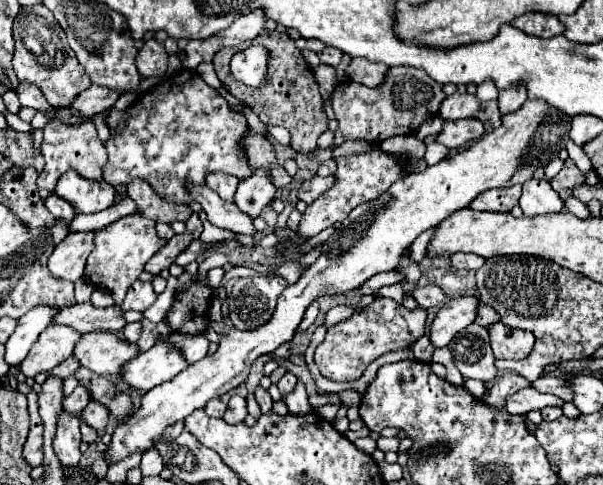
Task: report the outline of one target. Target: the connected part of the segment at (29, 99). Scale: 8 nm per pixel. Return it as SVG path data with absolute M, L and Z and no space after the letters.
M19 82L17 86L17 96L21 100L21 106L31 106L31 108L37 108L39 112L47 112L47 120L55 120L55 112L53 112L53 106L49 106L41 94L41 90L37 86L31 86L27 82Z

